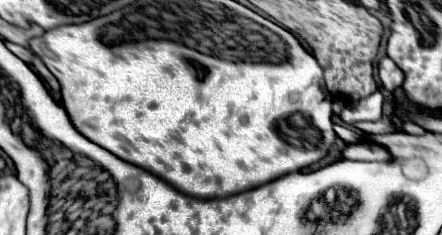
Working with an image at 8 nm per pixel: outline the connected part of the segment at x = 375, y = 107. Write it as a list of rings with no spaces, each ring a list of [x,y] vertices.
[[[375,91],[373,95],[359,99],[355,103],[349,103],[343,113],[341,119],[345,123],[353,123],[353,121],[377,121],[381,119],[381,105],[383,105],[383,95],[379,91]]]

